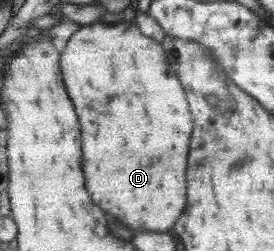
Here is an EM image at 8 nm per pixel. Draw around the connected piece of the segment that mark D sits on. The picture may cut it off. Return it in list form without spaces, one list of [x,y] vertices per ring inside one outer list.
[[[110,20],[81,26],[74,32],[66,43],[61,57],[62,78],[65,79],[66,91],[73,103],[78,103],[78,115],[82,115],[82,153],[84,153],[84,175],[86,175],[86,187],[90,187],[90,195],[94,195],[94,203],[102,207],[108,215],[118,217],[120,223],[124,223],[134,233],[146,231],[158,231],[166,233],[178,217],[186,209],[186,165],[188,165],[188,151],[190,151],[190,133],[192,133],[192,115],[188,111],[186,93],[174,75],[172,67],[164,61],[164,49],[154,39],[140,33],[140,29],[134,22],[126,20],[114,22]]]

